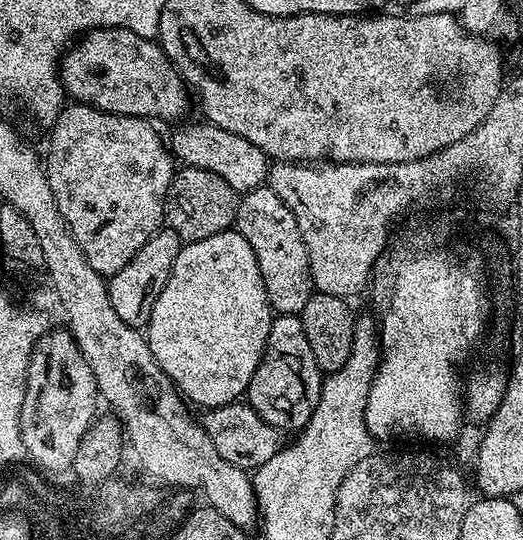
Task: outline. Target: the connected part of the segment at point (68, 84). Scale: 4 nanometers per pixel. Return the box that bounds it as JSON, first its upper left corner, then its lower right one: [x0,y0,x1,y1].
[59,28,189,122]

